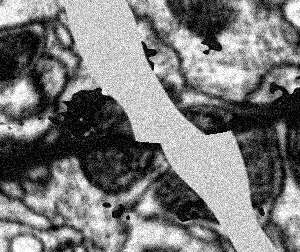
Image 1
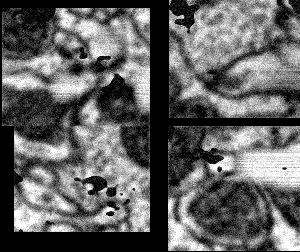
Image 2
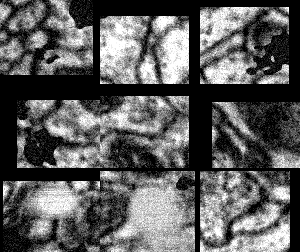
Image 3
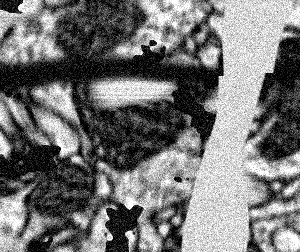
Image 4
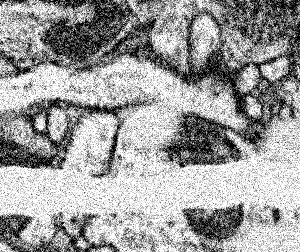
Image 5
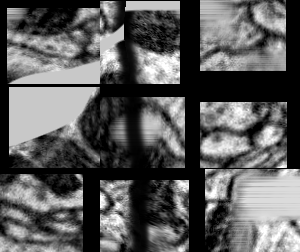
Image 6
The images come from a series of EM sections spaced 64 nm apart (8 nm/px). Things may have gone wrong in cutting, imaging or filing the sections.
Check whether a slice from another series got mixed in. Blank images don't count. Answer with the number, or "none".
5

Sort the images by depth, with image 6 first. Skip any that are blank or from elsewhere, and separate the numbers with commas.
6, 4, 1, 2, 3

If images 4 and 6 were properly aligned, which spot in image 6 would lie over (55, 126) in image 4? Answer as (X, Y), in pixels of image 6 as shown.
(218, 180)

